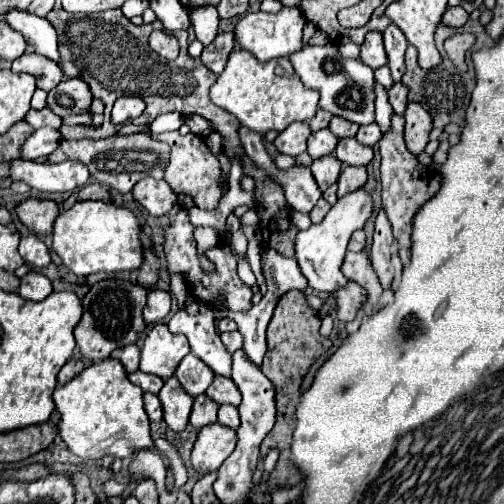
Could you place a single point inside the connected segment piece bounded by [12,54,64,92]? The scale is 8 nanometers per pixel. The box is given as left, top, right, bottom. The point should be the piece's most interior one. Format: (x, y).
(47, 73)

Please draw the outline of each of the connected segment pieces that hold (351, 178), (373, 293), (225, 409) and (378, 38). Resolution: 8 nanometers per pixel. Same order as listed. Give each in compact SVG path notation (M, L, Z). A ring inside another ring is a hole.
M344 166L340 178L338 178L338 196L344 196L348 192L354 192L366 184L366 168L356 166Z
M366 250L348 252L342 270L344 270L344 276L348 280L354 280L356 284L360 284L368 290L368 302L364 304L364 308L358 312L356 318L346 325L347 332L353 333L359 329L364 316L371 315L374 308L376 308L378 298L382 294L382 286L378 282L378 276L372 270L372 264L370 264L370 258L368 258Z
M220 406L220 410L218 410L218 422L236 430L240 426L238 408L236 406Z
M368 32L366 40L362 44L362 52L360 52L360 60L370 66L372 70L380 68L386 64L386 52L384 52L384 44L382 44L382 34L380 32Z

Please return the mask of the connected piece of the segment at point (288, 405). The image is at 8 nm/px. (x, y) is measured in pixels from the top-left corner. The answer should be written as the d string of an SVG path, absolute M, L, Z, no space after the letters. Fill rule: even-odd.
M298 290L286 292L286 296L280 298L274 316L268 324L268 352L262 364L264 376L274 384L276 390L276 424L262 442L260 458L266 458L266 454L272 448L278 448L280 452L288 450L288 454L280 454L276 470L270 474L268 480L270 488L274 488L276 484L298 484L304 478L302 472L290 462L290 442L292 442L292 432L296 428L296 404L300 400L302 378L308 374L310 366L332 346L332 342L328 338L322 338L318 330L320 330L320 316L316 310L308 306L306 296Z

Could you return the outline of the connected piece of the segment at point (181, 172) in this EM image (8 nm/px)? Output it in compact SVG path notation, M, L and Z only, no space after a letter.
M164 132L164 134L152 134L152 138L162 140L166 144L170 144L172 152L170 152L170 164L166 168L166 176L164 180L170 184L170 188L178 194L184 192L188 196L194 198L198 208L204 210L214 210L218 206L218 200L222 196L220 188L218 188L218 176L220 176L220 164L218 158L210 154L210 150L204 146L204 140L196 134L188 134L188 136L180 136L178 132Z

